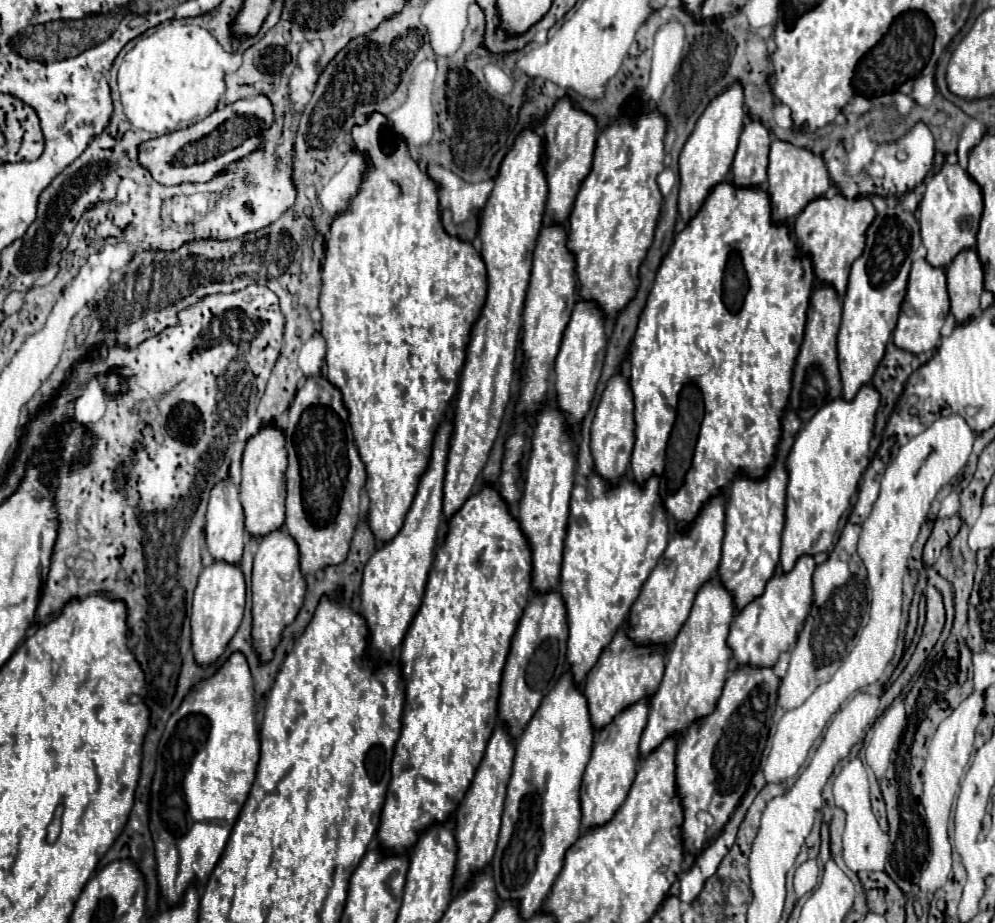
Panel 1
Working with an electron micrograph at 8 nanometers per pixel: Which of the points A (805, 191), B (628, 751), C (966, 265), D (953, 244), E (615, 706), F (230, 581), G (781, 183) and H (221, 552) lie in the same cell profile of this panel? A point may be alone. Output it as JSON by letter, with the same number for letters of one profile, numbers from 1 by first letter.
{"A":1,"B":2,"C":3,"D":4,"E":5,"F":6,"G":1,"H":7}

